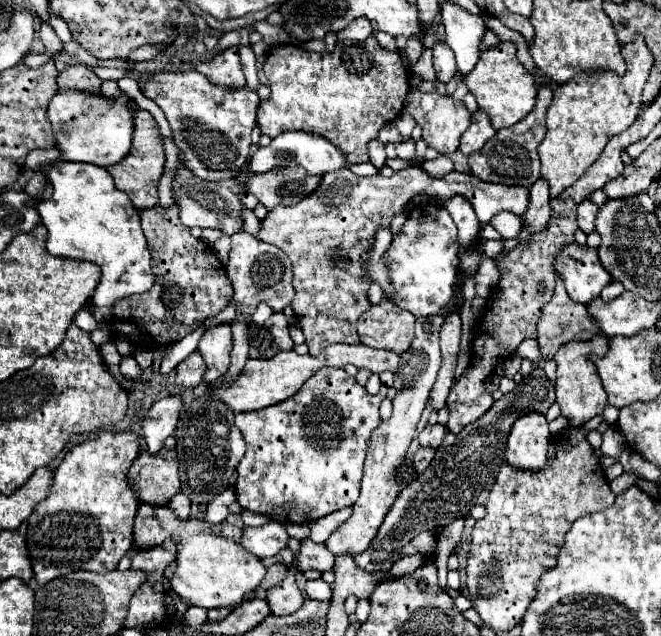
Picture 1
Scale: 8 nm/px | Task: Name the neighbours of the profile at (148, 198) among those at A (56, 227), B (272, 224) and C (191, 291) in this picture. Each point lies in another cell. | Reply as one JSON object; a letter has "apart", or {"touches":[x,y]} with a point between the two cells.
{"A":{"touches":[121,190]},"B":"apart","C":{"touches":[148,208]}}

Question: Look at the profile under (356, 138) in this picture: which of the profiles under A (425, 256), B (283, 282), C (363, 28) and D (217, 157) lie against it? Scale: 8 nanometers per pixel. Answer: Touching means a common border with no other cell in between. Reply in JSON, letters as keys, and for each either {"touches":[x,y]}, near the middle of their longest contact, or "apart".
{"A":"apart","B":"apart","C":{"touches":[355,40]},"D":{"touches":[256,111]}}

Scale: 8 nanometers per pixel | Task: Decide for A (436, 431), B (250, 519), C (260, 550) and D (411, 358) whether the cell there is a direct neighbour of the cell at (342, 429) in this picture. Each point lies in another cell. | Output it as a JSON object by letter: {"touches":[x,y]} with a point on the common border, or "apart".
{"A":"apart","B":{"touches":[258,512]},"C":{"touches":[278,522]},"D":{"touches":[363,463]}}

